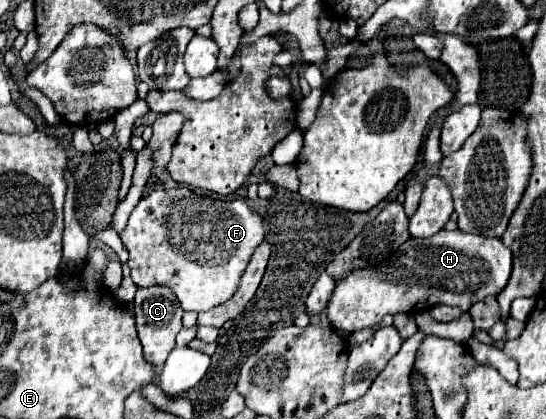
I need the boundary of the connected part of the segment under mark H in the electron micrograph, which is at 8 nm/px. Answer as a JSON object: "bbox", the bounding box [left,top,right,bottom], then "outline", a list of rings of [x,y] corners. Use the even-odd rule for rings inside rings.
{"bbox":[326,231,512,333],"outline":[[[440,231],[428,239],[408,239],[392,261],[374,269],[352,271],[348,279],[336,283],[326,317],[346,333],[374,327],[386,313],[426,311],[434,305],[472,307],[488,295],[498,295],[512,271],[512,251],[496,237],[472,235],[464,231]],[[384,277],[400,277],[388,281]]]}

